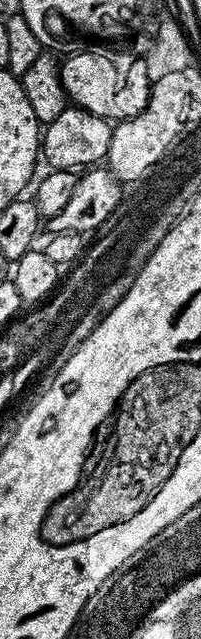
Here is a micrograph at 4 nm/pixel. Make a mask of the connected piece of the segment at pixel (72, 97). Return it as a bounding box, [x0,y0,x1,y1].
[61,49,152,121]

